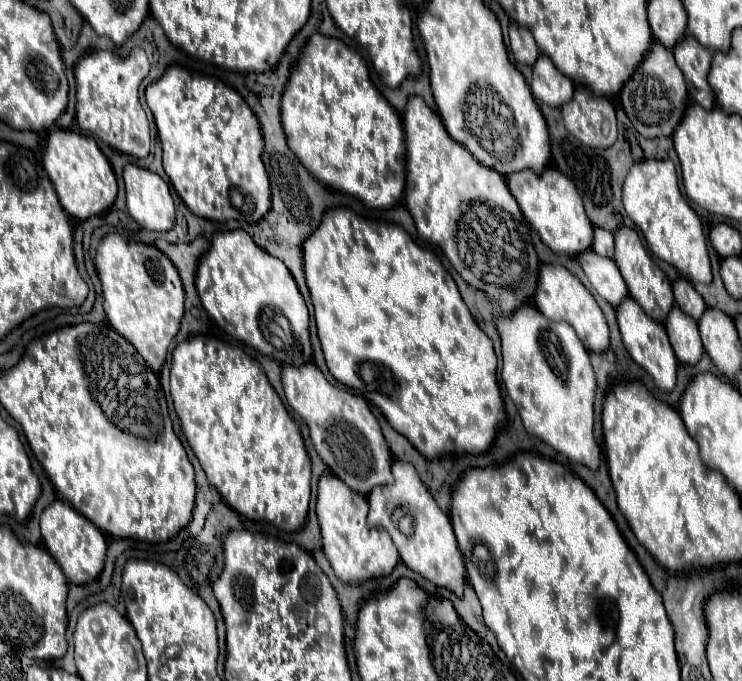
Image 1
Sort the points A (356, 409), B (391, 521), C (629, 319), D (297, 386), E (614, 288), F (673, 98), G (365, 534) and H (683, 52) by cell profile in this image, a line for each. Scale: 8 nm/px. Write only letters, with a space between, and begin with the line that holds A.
A D
B
C
E
F
G
H

